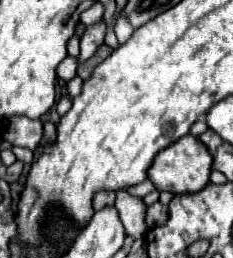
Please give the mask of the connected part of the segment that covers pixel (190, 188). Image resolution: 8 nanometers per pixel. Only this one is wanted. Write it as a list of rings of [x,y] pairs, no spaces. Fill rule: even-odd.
[[[188,134],[188,136],[184,136],[184,140],[168,146],[164,152],[160,152],[154,158],[154,164],[148,174],[158,190],[168,190],[172,194],[188,194],[188,192],[192,194],[210,182],[210,172],[212,172],[212,154],[196,136]]]

